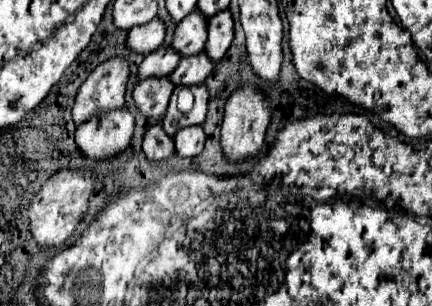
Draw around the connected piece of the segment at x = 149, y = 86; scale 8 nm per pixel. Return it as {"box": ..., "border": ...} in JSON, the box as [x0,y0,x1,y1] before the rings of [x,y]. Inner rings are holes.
{"box":[134,78,172,120],"border":[[[168,78],[144,80],[134,86],[134,104],[148,120],[162,120],[172,96],[172,82]]]}

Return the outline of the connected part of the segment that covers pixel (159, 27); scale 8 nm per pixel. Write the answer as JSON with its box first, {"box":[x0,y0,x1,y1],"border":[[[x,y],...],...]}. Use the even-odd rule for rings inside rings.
{"box":[126,18,164,56],"border":[[[154,18],[152,22],[140,26],[140,28],[132,28],[128,32],[128,40],[126,40],[126,48],[132,54],[140,54],[146,56],[148,52],[156,50],[164,40],[164,24]]]}

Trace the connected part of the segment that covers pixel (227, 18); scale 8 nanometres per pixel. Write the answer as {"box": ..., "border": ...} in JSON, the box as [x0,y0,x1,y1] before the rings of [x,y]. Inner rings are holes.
{"box":[206,10,234,64],"border":[[[228,10],[220,12],[220,16],[212,16],[208,20],[208,40],[206,40],[206,56],[216,64],[224,58],[230,48],[234,36],[234,22]]]}

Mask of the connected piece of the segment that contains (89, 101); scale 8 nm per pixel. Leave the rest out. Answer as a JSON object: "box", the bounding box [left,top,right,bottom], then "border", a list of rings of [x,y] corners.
{"box":[72,58,128,124],"border":[[[114,58],[100,64],[78,90],[72,108],[74,122],[82,124],[106,112],[122,110],[126,80],[128,80],[128,60]]]}

